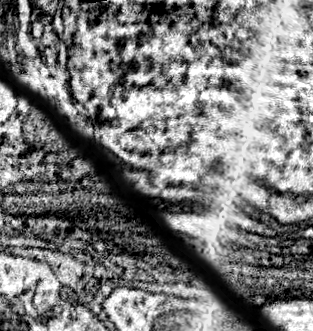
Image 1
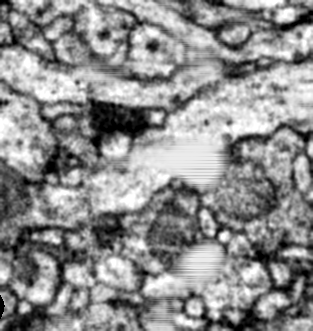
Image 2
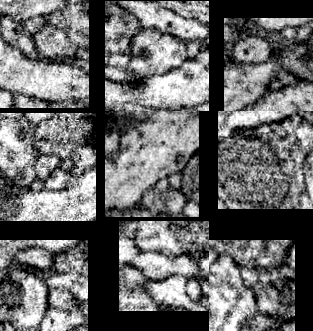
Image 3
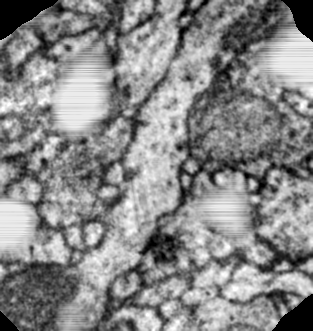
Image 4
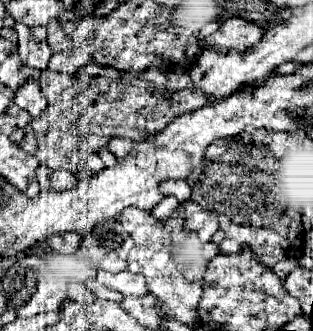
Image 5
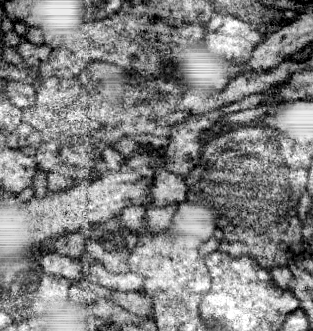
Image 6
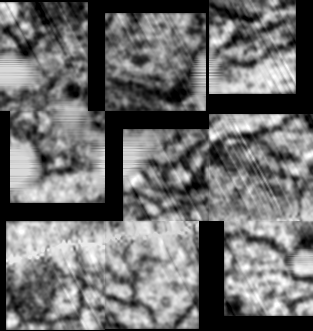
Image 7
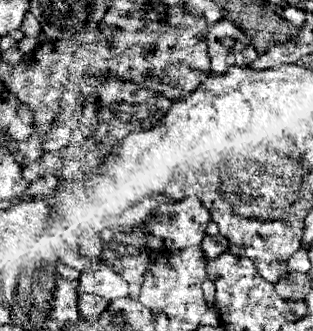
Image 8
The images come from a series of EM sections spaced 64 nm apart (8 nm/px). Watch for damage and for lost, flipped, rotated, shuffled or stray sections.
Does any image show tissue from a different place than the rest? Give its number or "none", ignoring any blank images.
1

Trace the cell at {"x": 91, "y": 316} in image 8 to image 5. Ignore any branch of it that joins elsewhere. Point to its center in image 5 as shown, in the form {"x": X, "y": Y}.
{"x": 79, "y": 293}

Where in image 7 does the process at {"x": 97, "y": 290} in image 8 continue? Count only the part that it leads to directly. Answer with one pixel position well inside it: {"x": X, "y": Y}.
{"x": 123, "y": 292}

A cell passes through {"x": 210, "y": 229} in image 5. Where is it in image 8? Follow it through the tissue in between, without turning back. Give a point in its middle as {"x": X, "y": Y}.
{"x": 185, "y": 228}

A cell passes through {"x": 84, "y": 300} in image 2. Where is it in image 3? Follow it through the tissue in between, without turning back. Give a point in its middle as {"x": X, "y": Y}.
{"x": 57, "y": 323}

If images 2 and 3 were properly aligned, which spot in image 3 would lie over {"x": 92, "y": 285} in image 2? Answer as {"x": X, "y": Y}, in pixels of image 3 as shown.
{"x": 76, "y": 304}

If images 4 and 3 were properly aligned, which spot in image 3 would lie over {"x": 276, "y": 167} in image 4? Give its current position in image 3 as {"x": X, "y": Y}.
{"x": 230, "y": 260}

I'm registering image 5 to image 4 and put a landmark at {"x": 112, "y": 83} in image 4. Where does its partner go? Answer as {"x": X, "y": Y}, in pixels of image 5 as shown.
{"x": 173, "y": 73}

